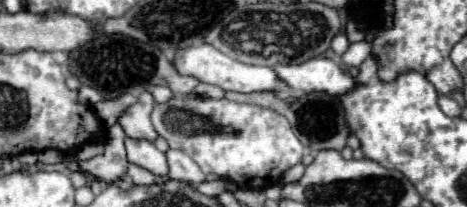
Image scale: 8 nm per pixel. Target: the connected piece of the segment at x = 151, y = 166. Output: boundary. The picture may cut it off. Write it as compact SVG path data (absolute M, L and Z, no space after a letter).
M126 139L126 151L128 151L128 161L134 165L140 165L154 175L166 177L168 175L168 163L166 155L154 147L150 141L138 141L138 139Z

